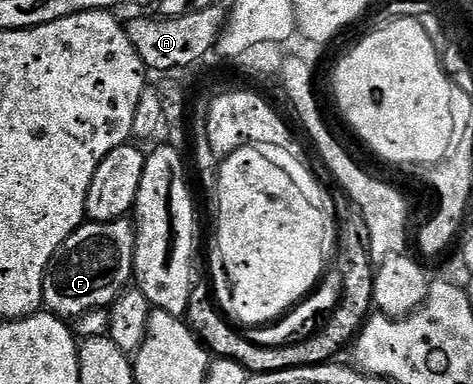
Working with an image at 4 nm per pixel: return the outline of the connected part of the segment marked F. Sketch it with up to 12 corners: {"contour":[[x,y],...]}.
{"contour":[[129,218],[83,222],[50,258],[47,312],[74,321],[131,286]]}

